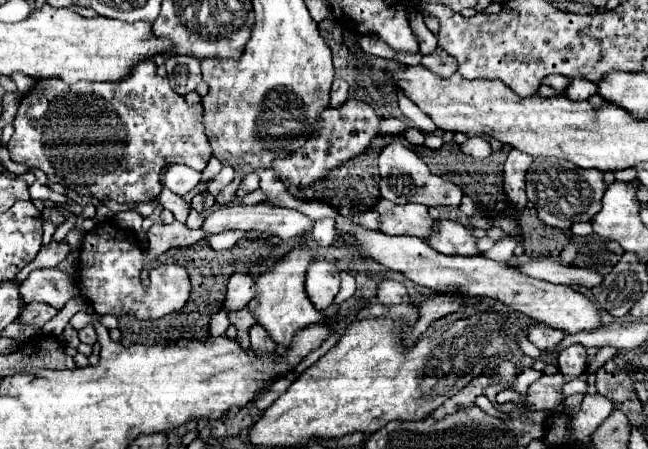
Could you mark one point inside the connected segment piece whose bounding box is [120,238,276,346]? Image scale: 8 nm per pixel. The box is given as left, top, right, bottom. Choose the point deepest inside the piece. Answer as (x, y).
(207, 295)

